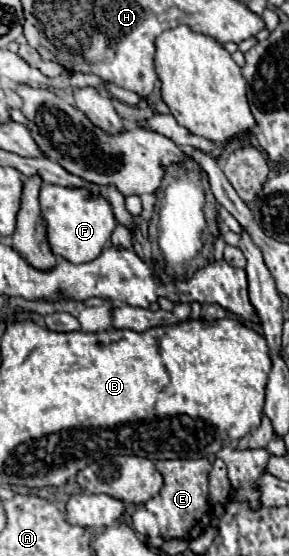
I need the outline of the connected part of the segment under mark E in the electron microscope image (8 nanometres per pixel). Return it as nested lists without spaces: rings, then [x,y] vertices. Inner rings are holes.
[[[172,459],[172,461],[158,461],[156,469],[164,477],[162,491],[146,501],[144,505],[138,505],[138,509],[132,515],[134,529],[140,535],[160,535],[164,539],[196,539],[210,523],[210,503],[208,503],[208,473],[212,469],[208,459]]]

